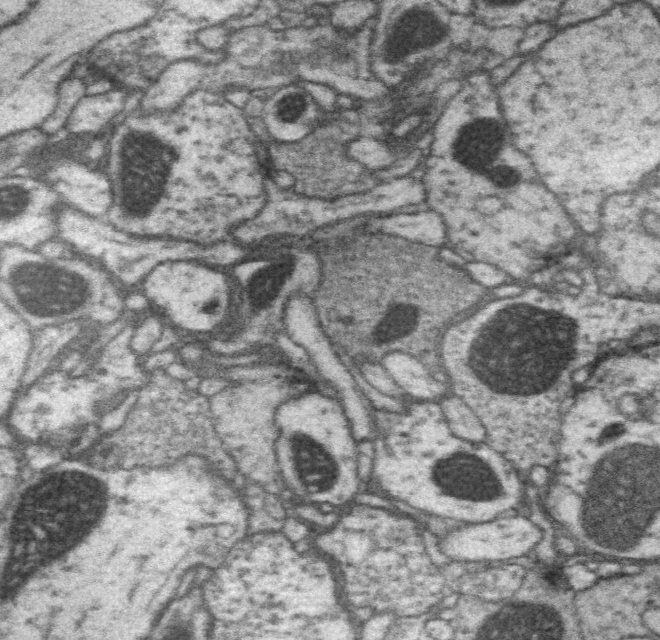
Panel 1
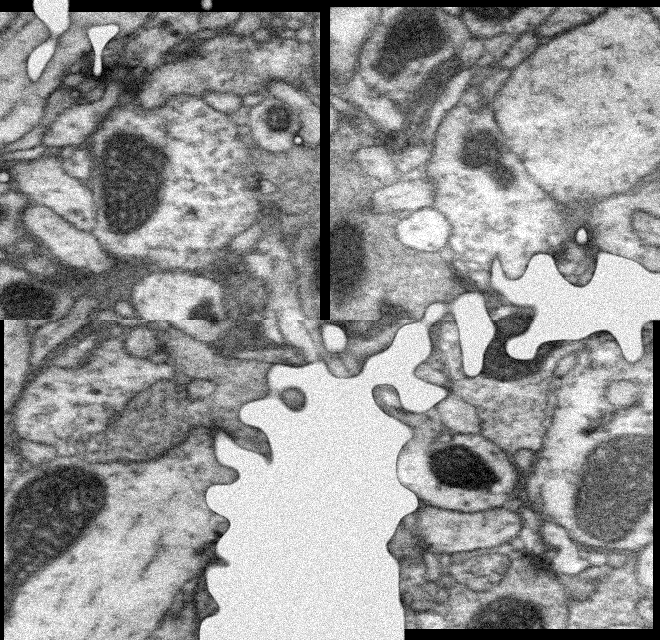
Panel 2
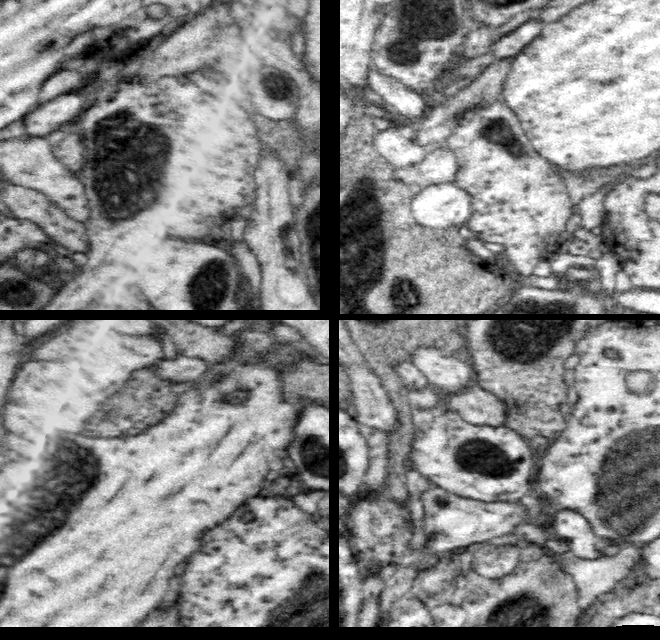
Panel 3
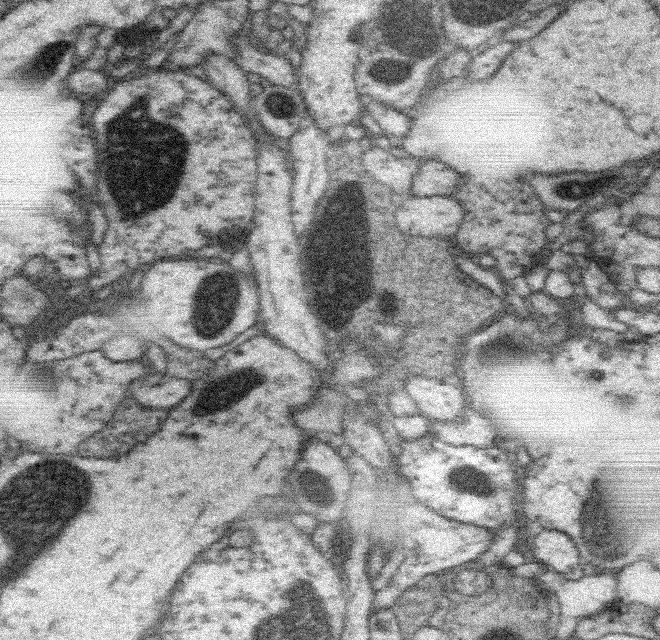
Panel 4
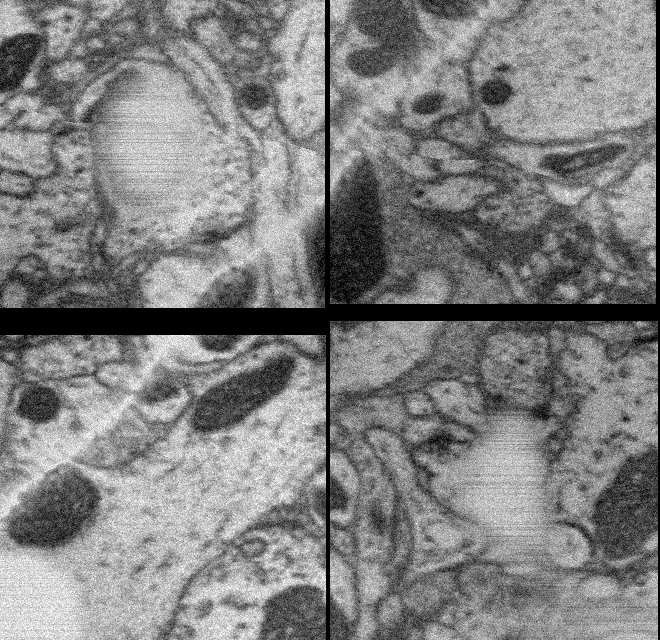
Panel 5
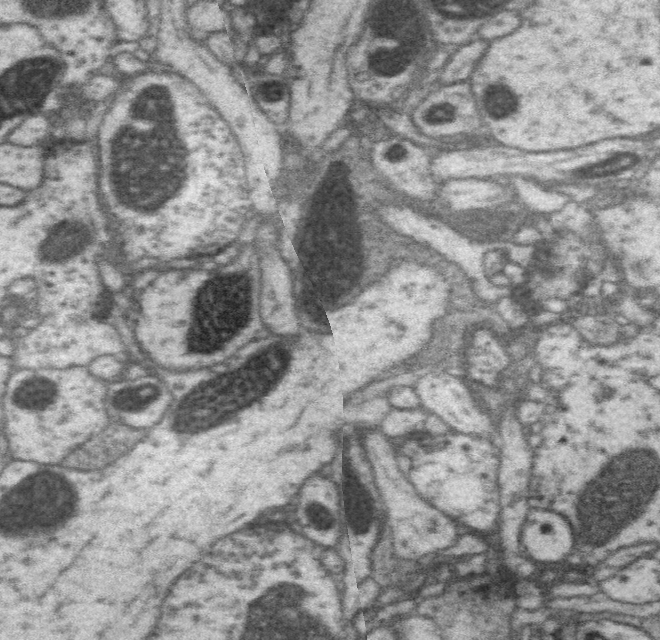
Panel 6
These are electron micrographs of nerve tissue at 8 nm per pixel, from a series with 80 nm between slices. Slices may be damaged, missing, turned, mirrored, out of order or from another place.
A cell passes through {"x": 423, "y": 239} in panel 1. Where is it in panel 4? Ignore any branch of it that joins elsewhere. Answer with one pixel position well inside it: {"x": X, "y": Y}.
{"x": 440, "y": 217}

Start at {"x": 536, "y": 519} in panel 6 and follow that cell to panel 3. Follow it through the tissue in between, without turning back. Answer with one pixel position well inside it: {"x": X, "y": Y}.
{"x": 573, "y": 527}

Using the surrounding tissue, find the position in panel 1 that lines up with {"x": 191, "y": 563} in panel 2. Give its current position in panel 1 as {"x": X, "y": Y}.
{"x": 188, "y": 564}

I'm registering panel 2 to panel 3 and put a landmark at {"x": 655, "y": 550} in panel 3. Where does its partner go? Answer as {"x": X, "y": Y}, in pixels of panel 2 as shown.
{"x": 634, "y": 561}

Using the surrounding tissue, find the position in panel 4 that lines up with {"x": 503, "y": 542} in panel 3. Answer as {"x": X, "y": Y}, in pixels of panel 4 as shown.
{"x": 489, "y": 564}

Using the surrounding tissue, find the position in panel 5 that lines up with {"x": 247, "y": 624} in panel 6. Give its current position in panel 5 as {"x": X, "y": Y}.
{"x": 257, "y": 622}

